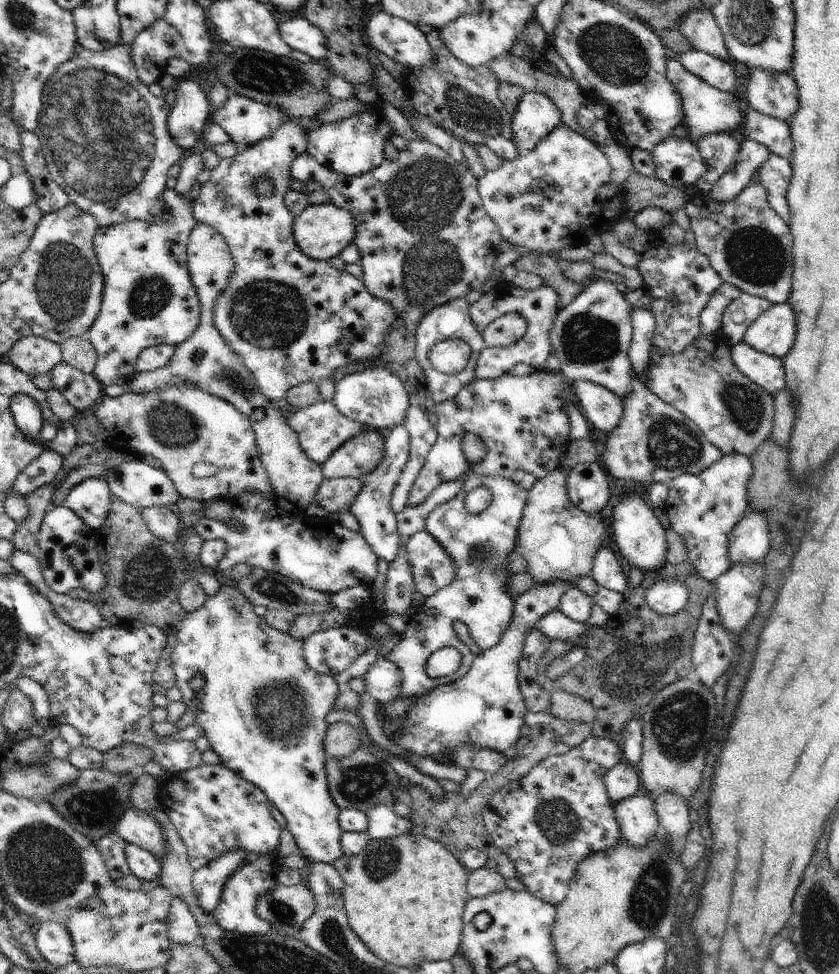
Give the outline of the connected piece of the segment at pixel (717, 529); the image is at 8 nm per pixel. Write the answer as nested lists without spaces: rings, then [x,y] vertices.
[[[733,453],[716,460],[700,474],[680,474],[667,484],[670,488],[665,511],[672,530],[684,538],[690,563],[700,578],[715,583],[730,565],[728,542],[732,528],[748,509],[747,485],[752,476],[750,457]]]

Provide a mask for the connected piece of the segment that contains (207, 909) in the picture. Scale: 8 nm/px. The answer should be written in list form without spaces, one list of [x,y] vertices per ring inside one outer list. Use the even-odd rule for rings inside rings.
[[[236,848],[232,852],[224,852],[220,858],[216,858],[214,862],[210,862],[196,871],[192,886],[194,886],[194,896],[196,896],[202,912],[215,916],[216,906],[220,902],[228,878],[236,872],[236,868],[250,864],[258,858],[260,858],[258,852],[250,850],[246,852],[246,850]]]

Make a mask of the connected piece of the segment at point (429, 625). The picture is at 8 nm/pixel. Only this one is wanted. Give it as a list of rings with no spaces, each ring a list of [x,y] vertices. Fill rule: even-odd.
[[[472,472],[464,480],[460,492],[452,500],[440,504],[440,506],[430,512],[426,520],[425,530],[431,536],[434,536],[435,540],[440,542],[440,546],[446,550],[446,554],[454,560],[454,572],[456,572],[456,576],[454,576],[454,580],[450,584],[442,588],[442,590],[438,590],[435,595],[426,597],[426,602],[422,606],[419,606],[416,613],[410,617],[408,628],[400,635],[400,643],[391,648],[389,654],[385,656],[387,660],[396,664],[397,668],[400,668],[402,685],[400,686],[398,698],[425,696],[438,686],[448,685],[456,680],[460,680],[460,678],[466,676],[470,671],[470,666],[472,667],[473,663],[472,660],[468,660],[468,646],[458,638],[454,631],[454,622],[466,624],[472,640],[483,652],[494,648],[502,640],[504,632],[508,630],[508,626],[512,622],[513,608],[516,600],[516,598],[508,594],[508,586],[506,586],[508,579],[504,577],[504,570],[508,568],[506,565],[510,564],[510,560],[516,555],[514,548],[516,548],[518,526],[520,526],[526,500],[528,500],[528,491],[518,486],[518,484],[514,484],[511,479],[501,478],[500,476],[478,476],[476,472]],[[478,486],[490,488],[492,502],[480,514],[472,514],[466,510],[464,498],[468,496],[470,490],[474,490]],[[443,647],[453,647],[460,652],[461,666],[451,676],[432,679],[426,674],[426,660],[434,652]]]

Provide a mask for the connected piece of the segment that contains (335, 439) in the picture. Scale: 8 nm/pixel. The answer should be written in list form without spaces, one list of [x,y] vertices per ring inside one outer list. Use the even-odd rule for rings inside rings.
[[[318,400],[306,407],[298,408],[292,416],[287,419],[288,425],[294,430],[298,436],[299,444],[304,453],[310,460],[314,460],[316,464],[324,464],[326,460],[338,449],[346,440],[352,439],[358,432],[367,429],[367,425],[362,425],[356,420],[346,418],[344,414],[338,412],[338,408],[334,406],[333,400]]]

